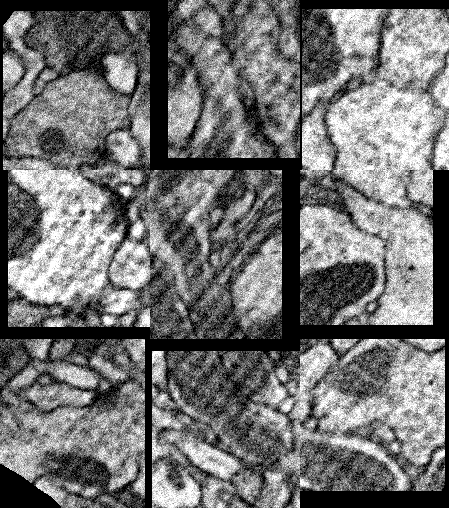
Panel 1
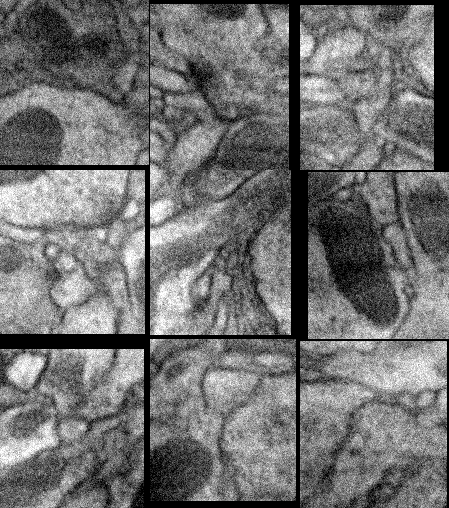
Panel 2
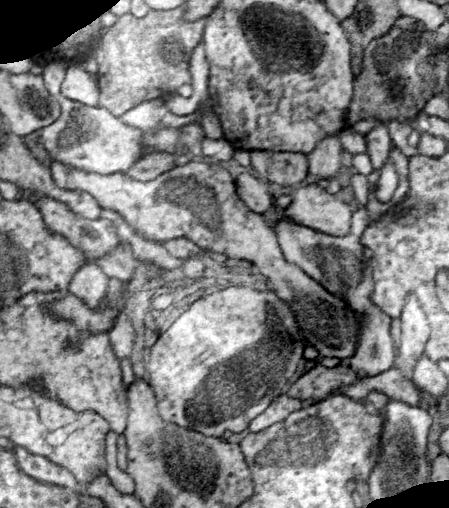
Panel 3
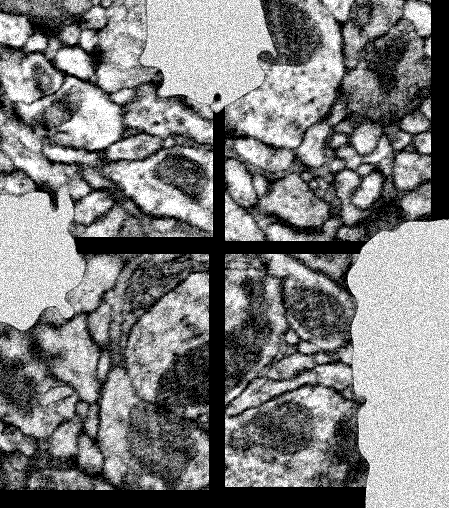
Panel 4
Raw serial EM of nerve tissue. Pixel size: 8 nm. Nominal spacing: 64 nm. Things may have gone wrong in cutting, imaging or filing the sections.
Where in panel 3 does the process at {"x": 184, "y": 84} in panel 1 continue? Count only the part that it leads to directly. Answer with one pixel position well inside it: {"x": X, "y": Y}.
{"x": 90, "y": 139}

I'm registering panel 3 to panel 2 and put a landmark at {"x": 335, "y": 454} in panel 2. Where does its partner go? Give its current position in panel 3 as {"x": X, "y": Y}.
{"x": 54, "y": 405}

